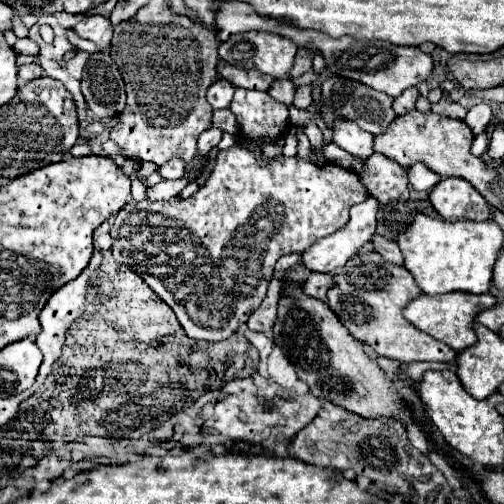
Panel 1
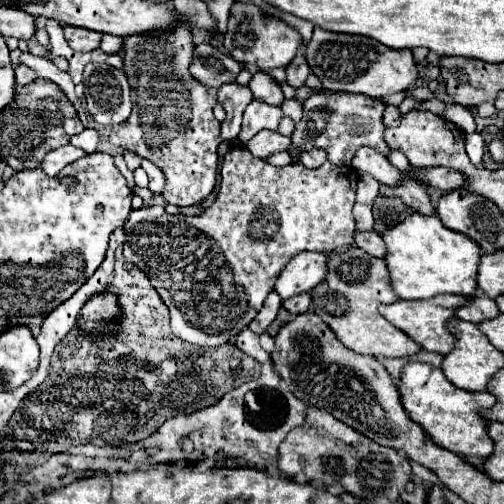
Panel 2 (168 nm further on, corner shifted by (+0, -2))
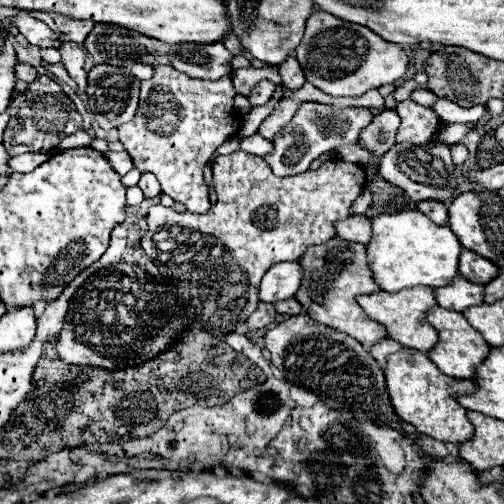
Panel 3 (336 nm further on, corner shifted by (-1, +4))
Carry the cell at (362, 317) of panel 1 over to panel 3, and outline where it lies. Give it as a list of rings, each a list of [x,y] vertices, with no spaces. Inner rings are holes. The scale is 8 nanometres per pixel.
[[[334,238],[326,244],[308,248],[306,254],[302,256],[300,264],[304,268],[304,278],[302,278],[300,290],[296,292],[296,300],[304,306],[306,314],[312,320],[348,334],[364,346],[372,346],[372,344],[388,338],[386,326],[382,326],[380,322],[366,316],[366,312],[360,308],[360,304],[356,300],[360,294],[374,294],[374,292],[382,290],[378,286],[378,282],[374,280],[372,268],[366,260],[366,246],[354,244],[354,242],[348,242],[342,238]]]

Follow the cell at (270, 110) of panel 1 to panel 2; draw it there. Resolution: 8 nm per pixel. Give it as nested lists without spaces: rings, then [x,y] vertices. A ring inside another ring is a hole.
[[[253,100],[243,114],[243,128],[239,132],[241,144],[247,144],[259,130],[265,130],[265,128],[275,130],[281,118],[283,118],[283,112],[279,106],[269,106],[265,102]]]

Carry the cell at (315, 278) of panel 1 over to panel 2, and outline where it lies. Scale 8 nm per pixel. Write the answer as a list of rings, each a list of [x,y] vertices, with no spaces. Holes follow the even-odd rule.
[[[305,292],[305,294],[299,294],[299,296],[293,296],[293,298],[289,298],[289,300],[283,300],[283,302],[281,302],[281,306],[283,306],[287,312],[291,312],[291,314],[307,312],[309,304],[311,304],[311,298],[309,298],[309,294],[307,294],[307,292]]]

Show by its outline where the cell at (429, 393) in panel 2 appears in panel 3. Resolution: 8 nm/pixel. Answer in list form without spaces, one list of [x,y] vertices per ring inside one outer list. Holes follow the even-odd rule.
[[[412,348],[390,354],[384,374],[396,414],[404,422],[412,424],[418,434],[426,434],[434,440],[452,444],[462,444],[472,440],[474,426],[466,418],[466,408],[462,408],[456,398],[462,394],[476,392],[478,386],[474,384],[474,380],[456,380],[442,374],[438,366],[428,358],[428,354],[422,354]]]

